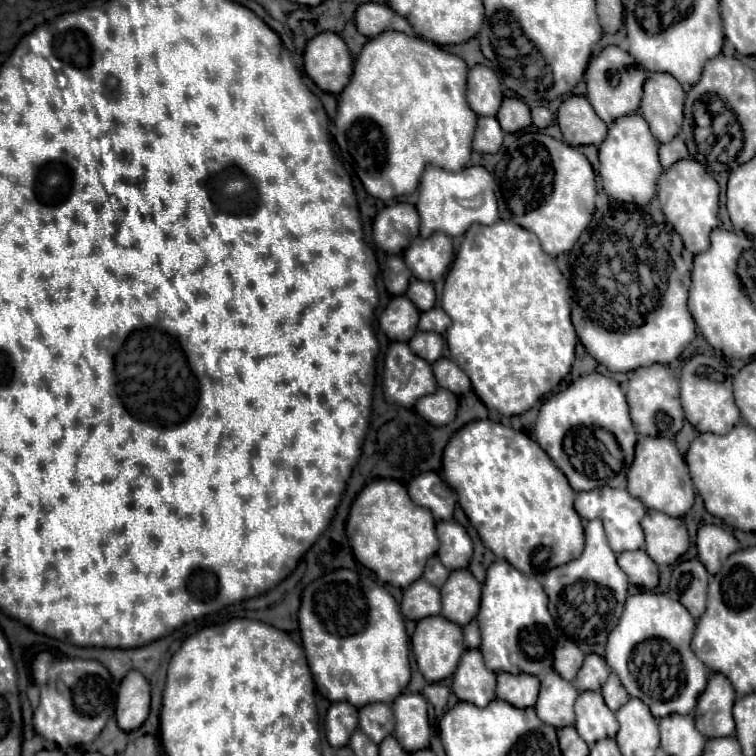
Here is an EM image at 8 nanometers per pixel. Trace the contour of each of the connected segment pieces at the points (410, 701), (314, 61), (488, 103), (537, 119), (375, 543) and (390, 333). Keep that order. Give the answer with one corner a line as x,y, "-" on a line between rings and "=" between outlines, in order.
401,693
393,701
395,713
395,739
407,749
429,747
429,719
427,719
427,699
421,693
=
319,33
305,47
305,73
327,93
339,95
353,73
353,59
345,41
335,33
=
475,65
467,79
467,103
477,115
497,115
503,93
495,73
485,65
=
535,107
531,109
531,115
533,115
533,123
539,127
539,129
545,129
553,123
553,115
547,107
=
377,479
365,485
351,505
345,529
355,559
371,569
379,581
403,589
423,575
427,559
439,549
431,511
415,505
395,479
=
405,295
393,297
387,309
379,317
379,329
391,339
391,341
409,341
419,323
419,309
407,301

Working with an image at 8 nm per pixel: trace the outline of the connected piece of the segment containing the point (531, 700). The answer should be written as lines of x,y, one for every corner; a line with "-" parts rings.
497,673
497,697
515,707
533,707
539,693
539,679
529,673

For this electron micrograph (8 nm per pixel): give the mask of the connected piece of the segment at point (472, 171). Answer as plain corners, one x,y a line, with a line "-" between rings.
427,165
425,173
421,177
419,201
417,201
417,211
419,211
419,217
421,217
421,235
429,237
435,231
443,231
451,237
459,237
469,229
471,223
493,225
499,219
497,217
497,199
495,199
493,189
495,189
495,179
483,167
465,167
459,173
447,173
441,167

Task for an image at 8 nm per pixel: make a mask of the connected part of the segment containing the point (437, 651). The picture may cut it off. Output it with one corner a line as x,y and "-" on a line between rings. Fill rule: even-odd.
443,615
425,617
417,623
417,629
411,637
411,647
413,647
413,655
417,659
417,665
419,665
419,671
423,673
423,677
429,683
437,683
437,681
443,681
453,675
455,665
459,663
459,657
465,649
463,631
459,625
455,625
453,621
447,621

